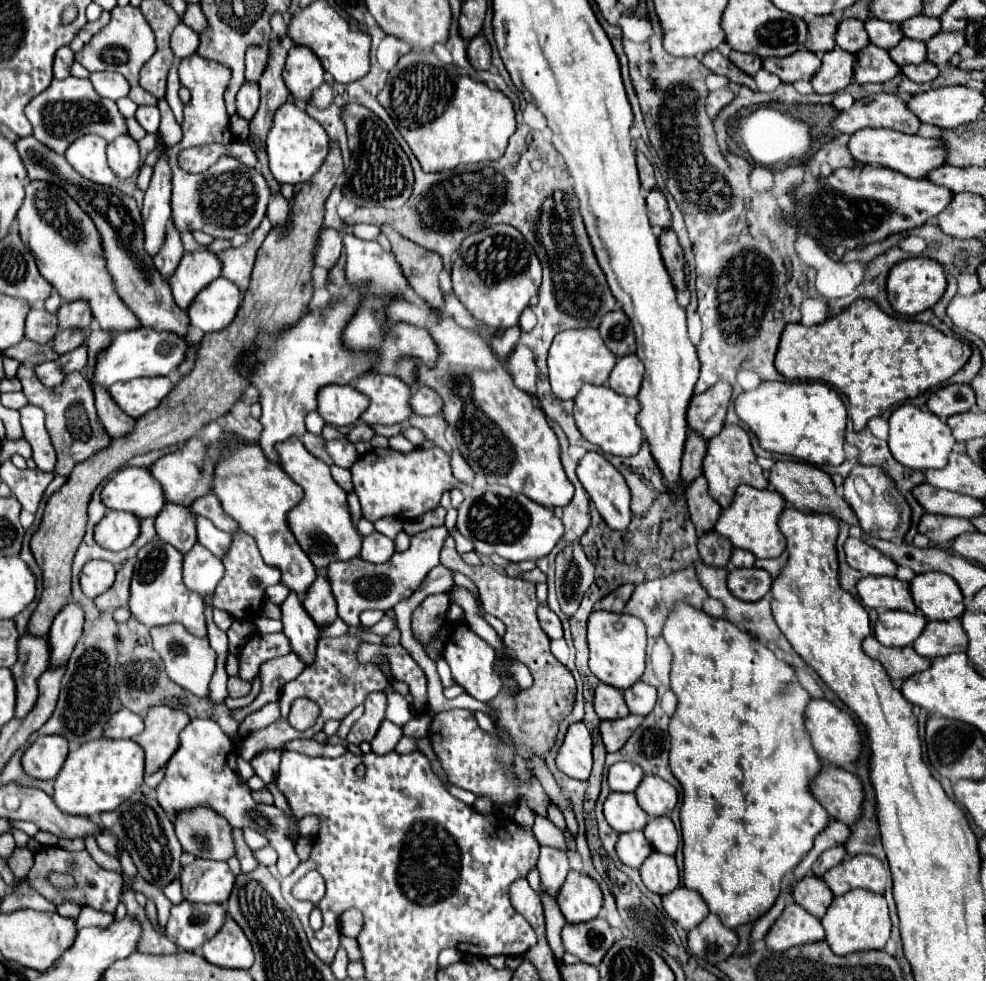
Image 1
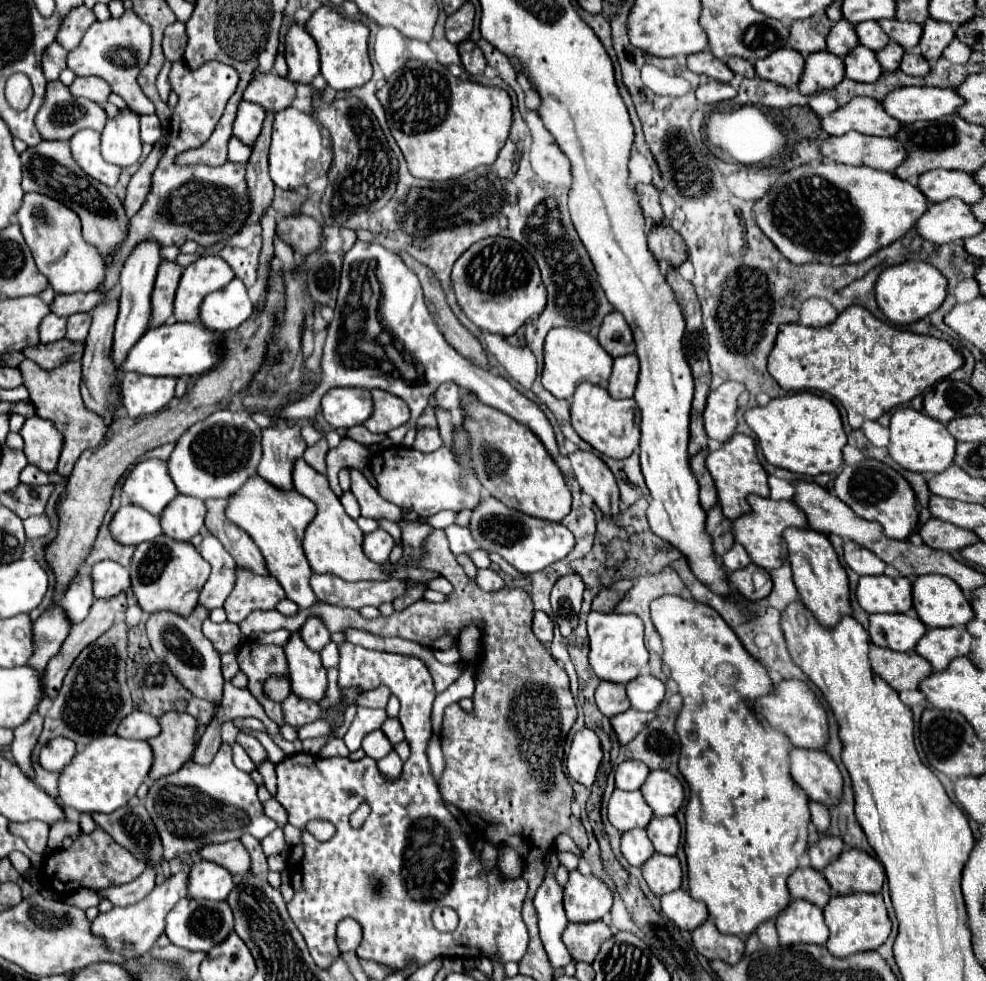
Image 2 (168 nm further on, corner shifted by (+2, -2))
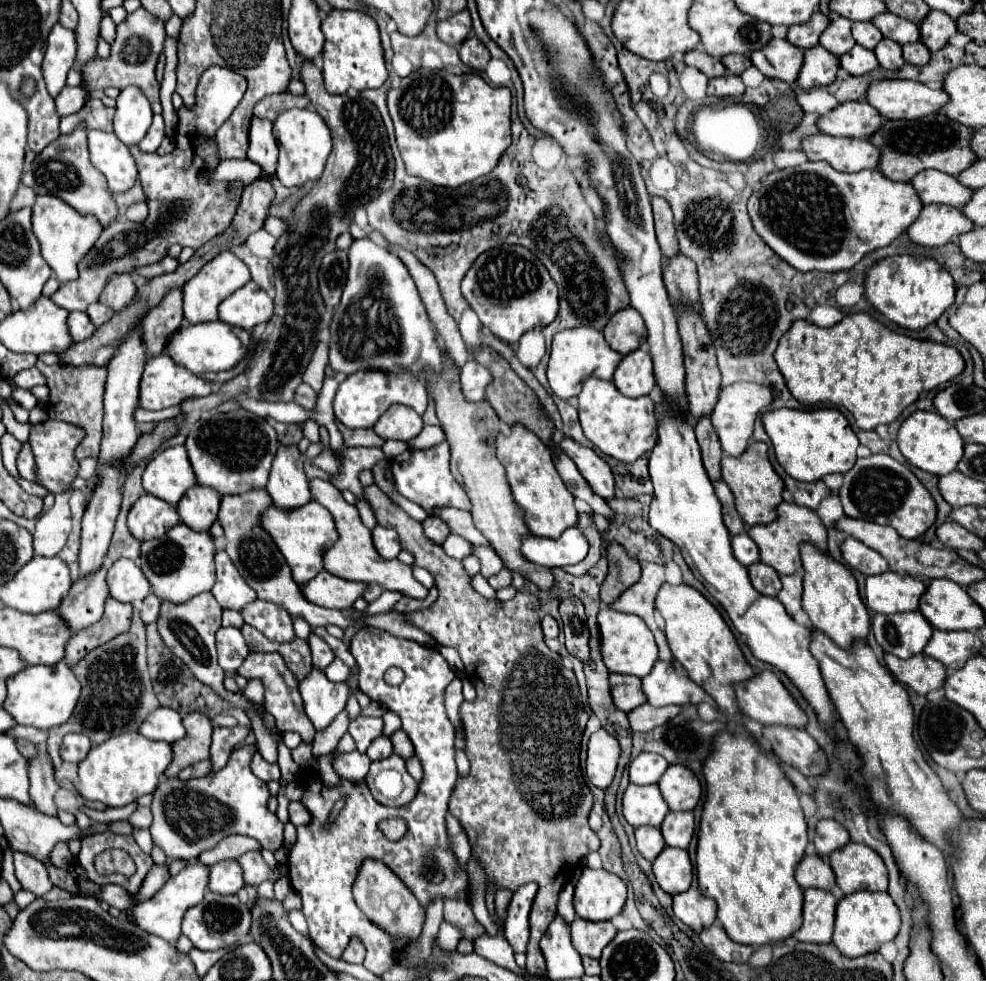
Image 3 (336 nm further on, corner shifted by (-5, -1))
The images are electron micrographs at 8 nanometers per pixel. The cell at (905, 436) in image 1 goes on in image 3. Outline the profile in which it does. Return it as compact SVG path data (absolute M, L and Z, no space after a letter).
M914 411L910 417L906 417L900 425L896 441L910 465L924 469L928 473L934 473L938 477L952 473L964 453L964 441L960 439L960 433L956 431L956 427L934 411Z

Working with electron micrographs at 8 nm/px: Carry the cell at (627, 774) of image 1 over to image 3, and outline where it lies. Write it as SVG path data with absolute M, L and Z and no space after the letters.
M640 753L632 763L630 763L630 783L634 785L650 785L658 783L658 779L664 775L668 763L666 759L660 759L660 755L652 753Z

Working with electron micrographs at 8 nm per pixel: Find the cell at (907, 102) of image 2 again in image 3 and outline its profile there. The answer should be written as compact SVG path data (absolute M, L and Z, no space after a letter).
M884 79L872 83L866 101L880 111L884 119L920 119L938 113L946 103L948 95L940 89L930 89L924 83Z

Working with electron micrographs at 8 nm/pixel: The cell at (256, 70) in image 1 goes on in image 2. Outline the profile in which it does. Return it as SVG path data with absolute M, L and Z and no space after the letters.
M259 74L245 90L243 100L259 104L267 112L285 110L295 98L295 86L275 74Z

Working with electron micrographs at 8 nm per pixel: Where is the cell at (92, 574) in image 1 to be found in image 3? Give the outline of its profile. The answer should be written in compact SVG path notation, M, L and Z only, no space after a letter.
M124 557L110 565L106 583L110 589L110 597L124 603L140 603L150 593L150 583L140 571L140 567Z

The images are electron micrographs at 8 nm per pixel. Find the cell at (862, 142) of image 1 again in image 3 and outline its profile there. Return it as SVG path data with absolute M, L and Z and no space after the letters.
M810 135L802 141L804 153L810 161L826 161L838 171L854 173L862 169L878 169L880 147L868 139L854 137L832 137L832 135Z

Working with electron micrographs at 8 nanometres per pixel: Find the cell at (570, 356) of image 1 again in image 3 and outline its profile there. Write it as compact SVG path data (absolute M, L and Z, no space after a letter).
M574 327L574 329L564 329L554 335L552 339L552 351L550 351L550 361L548 361L548 383L554 395L560 399L570 399L578 395L578 387L588 379L588 377L598 377L610 381L614 375L614 369L620 363L620 355L608 347L602 331L596 331L594 327Z

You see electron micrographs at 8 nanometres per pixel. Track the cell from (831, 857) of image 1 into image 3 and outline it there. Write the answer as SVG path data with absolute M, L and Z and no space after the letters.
M822 819L818 825L816 825L816 853L822 857L822 859L828 859L832 851L838 851L842 849L844 845L848 845L850 841L850 835L848 831L836 823L834 819Z

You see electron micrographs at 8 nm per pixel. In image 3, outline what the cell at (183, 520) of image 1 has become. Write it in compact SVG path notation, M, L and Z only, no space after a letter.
M194 485L188 493L184 493L180 503L176 505L176 511L180 515L180 521L190 529L208 531L210 525L216 521L218 507L220 507L218 491Z

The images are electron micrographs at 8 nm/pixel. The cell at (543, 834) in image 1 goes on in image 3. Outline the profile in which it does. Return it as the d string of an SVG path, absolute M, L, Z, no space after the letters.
M566 883L564 889L560 891L560 899L558 899L558 913L570 923L574 921L574 907L572 907L572 895L574 895L574 885Z

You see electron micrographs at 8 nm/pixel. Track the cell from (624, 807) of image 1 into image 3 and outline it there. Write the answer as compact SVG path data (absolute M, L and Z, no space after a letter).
M630 783L622 797L622 813L632 827L640 827L640 825L658 827L664 815L668 813L668 805L664 805L664 799L656 785L640 787Z

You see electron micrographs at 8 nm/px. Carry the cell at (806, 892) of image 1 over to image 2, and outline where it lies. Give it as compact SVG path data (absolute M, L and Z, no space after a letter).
M797 868L789 878L787 878L787 888L793 898L803 898L813 902L815 906L825 906L831 898L831 888L821 872L815 868Z

